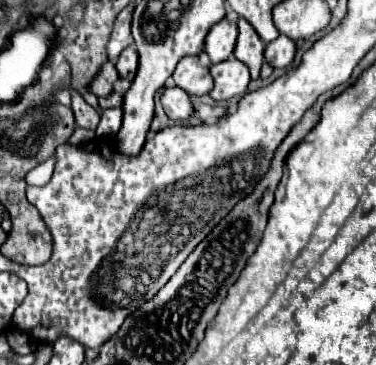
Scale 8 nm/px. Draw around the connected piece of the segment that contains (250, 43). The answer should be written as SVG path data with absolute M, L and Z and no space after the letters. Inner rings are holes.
M239 18L237 24L239 24L239 38L237 38L237 46L235 46L235 58L241 60L243 64L247 64L251 70L251 78L257 80L261 64L265 62L263 60L265 44L261 42L257 32L245 18Z

